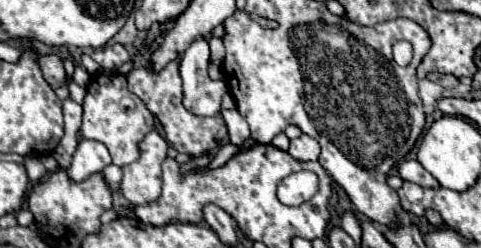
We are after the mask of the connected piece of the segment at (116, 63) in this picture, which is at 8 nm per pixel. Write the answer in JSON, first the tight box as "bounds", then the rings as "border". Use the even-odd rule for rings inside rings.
{"bounds":[91,43,131,69],"border":[[[115,43],[115,45],[105,45],[105,47],[101,47],[101,49],[95,49],[93,53],[91,53],[91,57],[93,57],[93,61],[97,61],[103,69],[119,69],[123,63],[127,63],[131,57],[129,57],[129,53],[127,53],[127,49],[125,49],[125,45],[119,45],[119,43]]]}

